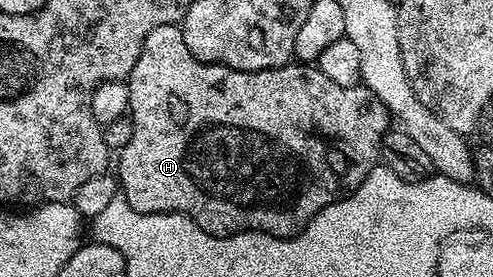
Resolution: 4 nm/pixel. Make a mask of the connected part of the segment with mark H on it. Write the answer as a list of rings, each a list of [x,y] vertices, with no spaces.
[[[164,24],[163,26],[155,26],[151,30],[151,34],[147,34],[147,38],[143,42],[143,50],[139,54],[139,58],[134,62],[131,74],[127,77],[129,86],[129,111],[127,113],[130,120],[133,121],[133,129],[131,130],[131,142],[127,142],[127,146],[123,146],[119,152],[121,156],[116,157],[115,175],[119,181],[120,191],[125,197],[125,201],[132,206],[137,212],[143,214],[155,214],[156,212],[171,212],[179,216],[190,216],[191,219],[199,225],[203,231],[210,232],[212,236],[234,236],[236,232],[266,232],[269,236],[280,236],[288,238],[290,236],[298,236],[307,225],[311,222],[311,218],[315,218],[315,214],[319,214],[319,210],[323,210],[327,206],[331,206],[336,200],[343,196],[349,195],[354,188],[358,188],[365,179],[368,178],[372,168],[378,167],[379,157],[381,154],[381,137],[391,128],[391,117],[389,111],[383,106],[383,102],[379,102],[379,98],[375,98],[375,94],[369,88],[358,86],[356,88],[344,88],[343,86],[335,86],[335,82],[331,82],[331,78],[327,78],[327,74],[323,74],[316,66],[306,66],[301,62],[290,62],[282,66],[282,68],[268,68],[267,70],[259,70],[258,72],[240,72],[234,68],[228,68],[222,64],[208,64],[199,58],[195,58],[195,54],[191,54],[191,50],[187,50],[187,42],[183,38],[180,27],[175,24]]]

